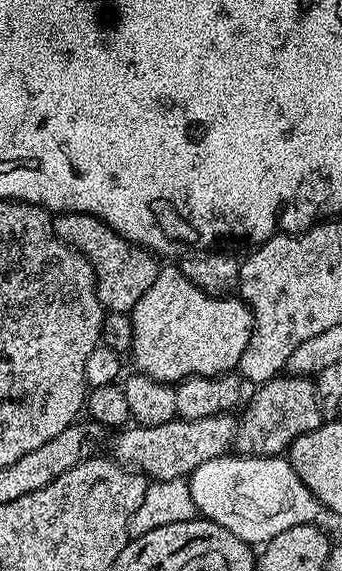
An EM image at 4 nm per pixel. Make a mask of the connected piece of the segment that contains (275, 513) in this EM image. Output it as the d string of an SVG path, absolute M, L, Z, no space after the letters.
M219 455L198 465L187 480L197 512L230 529L234 537L249 545L269 543L278 533L294 529L294 525L316 523L322 514L314 493L302 485L298 473L284 457L259 459L256 455Z

